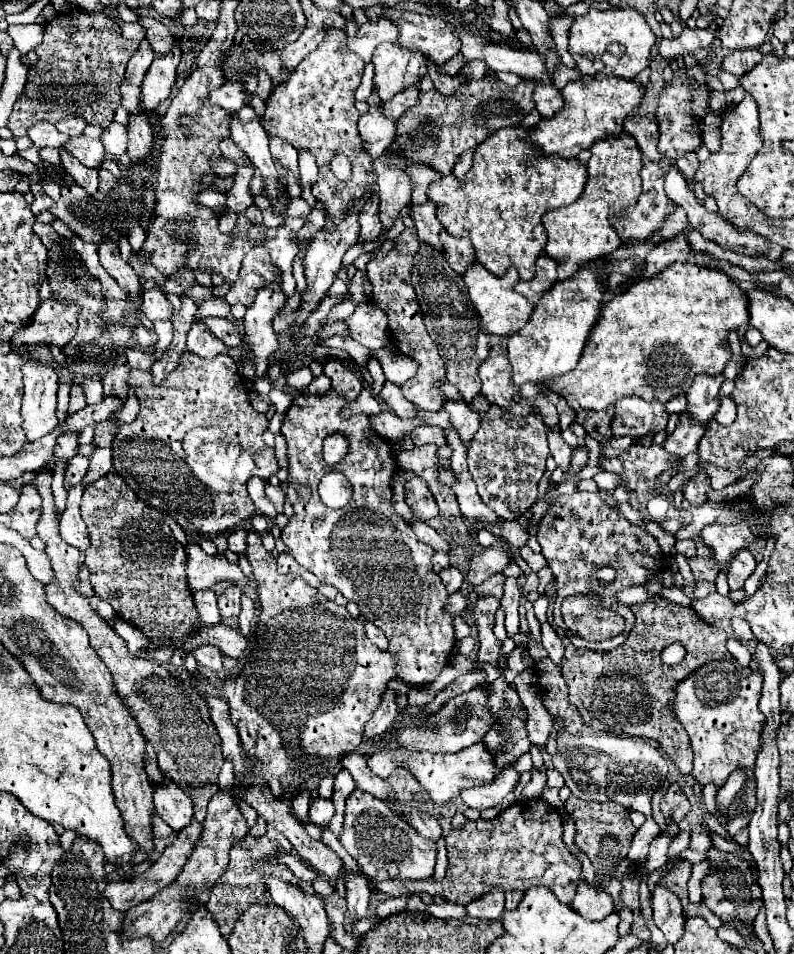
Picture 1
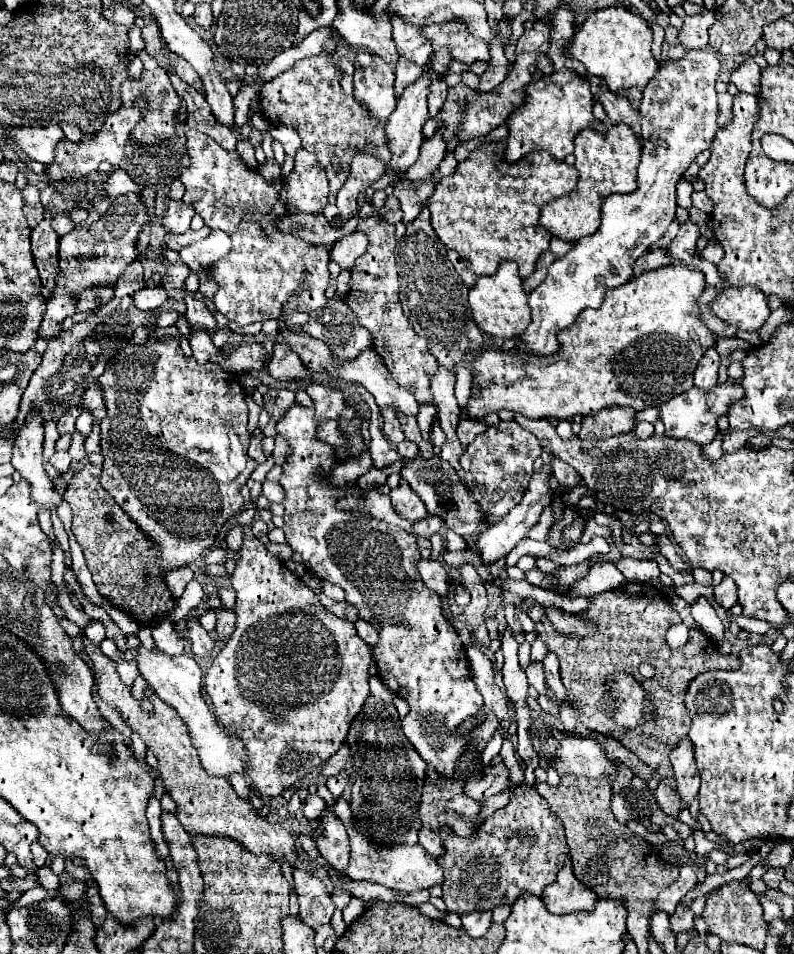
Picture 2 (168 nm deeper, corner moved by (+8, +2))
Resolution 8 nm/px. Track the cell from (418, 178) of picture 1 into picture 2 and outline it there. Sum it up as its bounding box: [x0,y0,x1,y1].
[409,136,447,182]

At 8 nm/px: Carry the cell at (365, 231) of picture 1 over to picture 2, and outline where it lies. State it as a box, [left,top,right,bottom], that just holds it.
[331,232,367,270]

